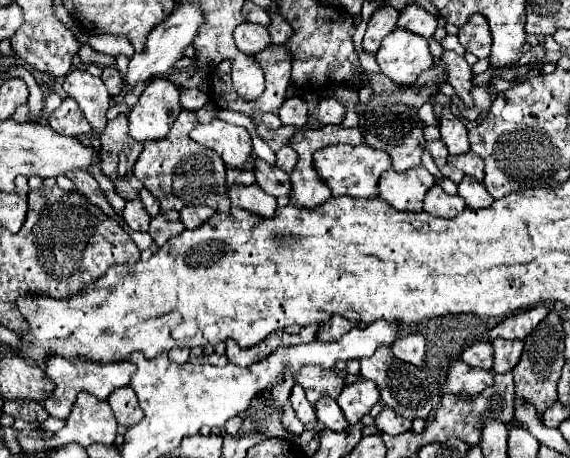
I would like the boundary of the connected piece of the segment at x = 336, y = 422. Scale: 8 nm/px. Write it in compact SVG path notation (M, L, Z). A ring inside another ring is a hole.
M321 398L315 406L317 410L317 420L323 424L323 428L329 428L329 430L335 430L335 432L343 432L349 422L345 420L341 408L337 406L337 402L333 398Z

